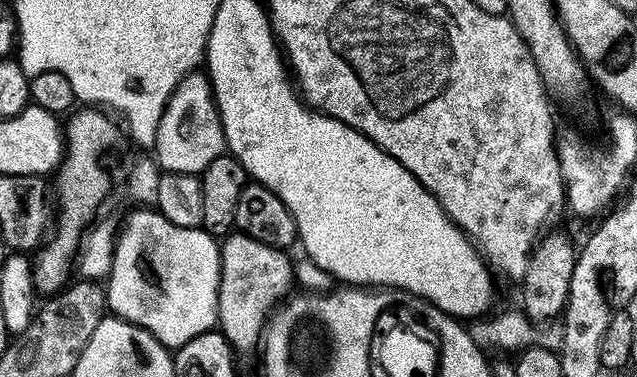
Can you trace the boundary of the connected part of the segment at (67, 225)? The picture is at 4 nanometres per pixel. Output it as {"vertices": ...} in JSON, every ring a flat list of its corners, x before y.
{"vertices":[[83,107,66,118,63,162,53,177,57,220,53,232,43,242,42,249,33,257,33,280,40,294,54,295,72,280,71,271,73,275,73,266,80,254,85,234,92,222,100,216,99,208,111,193,111,173,103,162,103,156,118,143,119,133,121,137,116,118,99,107]]}

